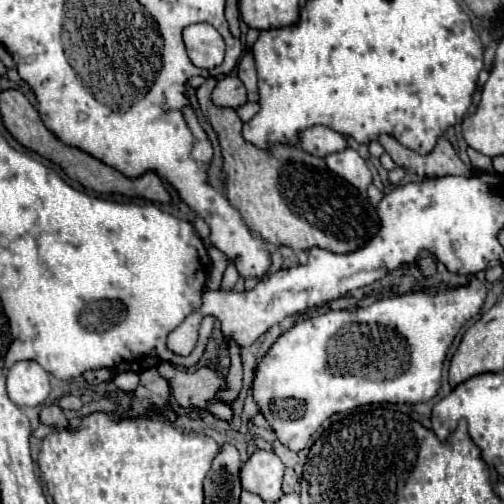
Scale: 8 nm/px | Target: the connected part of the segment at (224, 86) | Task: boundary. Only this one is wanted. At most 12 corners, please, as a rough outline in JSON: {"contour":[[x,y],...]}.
{"contour":[[224,77],[212,91],[218,107],[238,109],[246,89],[238,77]]}

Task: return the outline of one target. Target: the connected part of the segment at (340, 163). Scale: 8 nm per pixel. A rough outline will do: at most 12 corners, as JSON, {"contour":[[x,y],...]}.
{"contour":[[350,147],[326,155],[326,165],[358,189],[372,183],[372,173]]}

